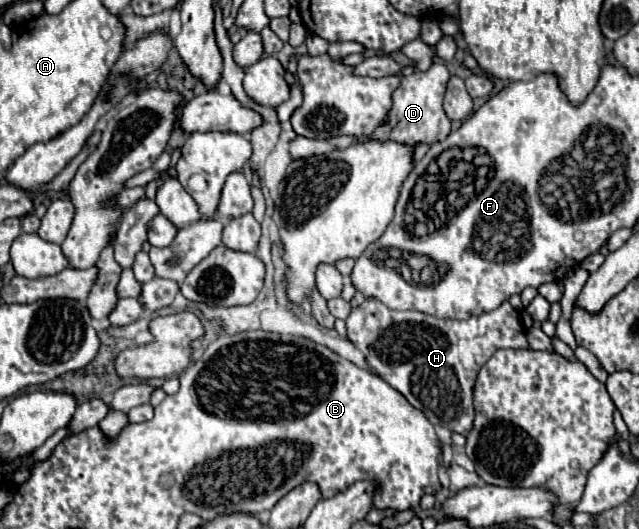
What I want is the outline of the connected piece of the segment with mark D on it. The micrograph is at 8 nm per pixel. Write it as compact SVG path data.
M433 64L427 72L415 72L411 76L405 76L401 86L393 92L393 108L387 120L375 130L371 138L397 140L411 146L445 140L451 132L451 120L443 110L443 94L445 94L447 80L449 80L449 70L445 68L445 64Z

